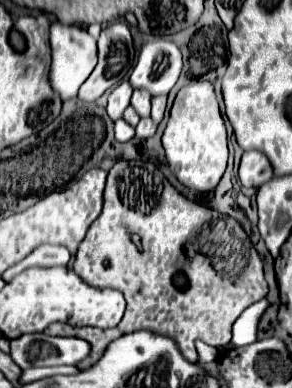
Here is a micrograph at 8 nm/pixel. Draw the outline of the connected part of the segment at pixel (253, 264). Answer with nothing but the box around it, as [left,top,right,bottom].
[45,160,267,370]

